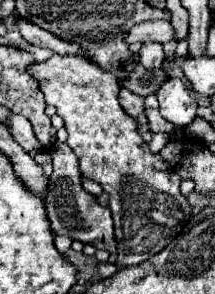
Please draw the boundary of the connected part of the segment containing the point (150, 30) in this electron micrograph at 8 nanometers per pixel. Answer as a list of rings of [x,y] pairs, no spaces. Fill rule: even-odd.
[[[150,20],[150,22],[140,22],[136,26],[132,26],[126,34],[126,44],[134,44],[134,42],[170,42],[174,40],[174,30],[170,26],[168,20]]]

